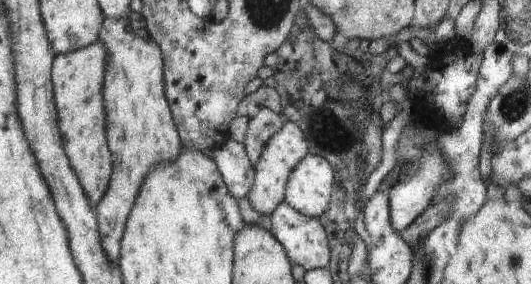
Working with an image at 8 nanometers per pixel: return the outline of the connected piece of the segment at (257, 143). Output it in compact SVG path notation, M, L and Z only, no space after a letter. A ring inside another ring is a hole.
M260 107L259 113L249 119L243 144L253 166L260 159L269 139L272 139L286 121L281 114L266 107Z

